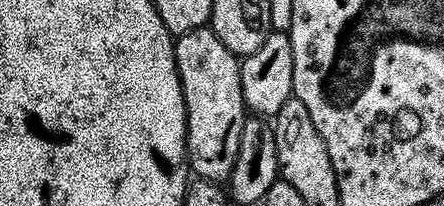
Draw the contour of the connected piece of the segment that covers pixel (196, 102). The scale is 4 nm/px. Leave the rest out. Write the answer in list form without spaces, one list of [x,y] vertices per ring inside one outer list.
[[[209,26],[197,27],[177,36],[174,45],[176,69],[184,89],[186,106],[186,161],[199,179],[229,180],[236,153],[240,149],[240,133],[248,118],[240,85],[239,56],[233,55]]]

